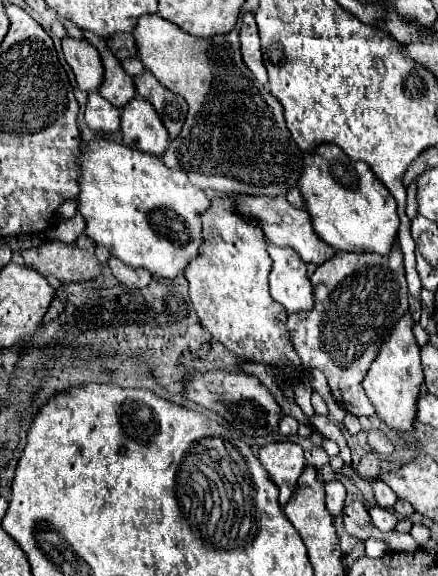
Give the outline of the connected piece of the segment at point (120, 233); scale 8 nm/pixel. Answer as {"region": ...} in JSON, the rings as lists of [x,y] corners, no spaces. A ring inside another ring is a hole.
{"region":[[[101,136],[85,144],[77,164],[77,210],[85,218],[85,234],[131,268],[145,268],[161,278],[183,274],[203,238],[199,216],[209,208],[207,194],[193,186],[187,174],[167,168],[161,158]]]}

